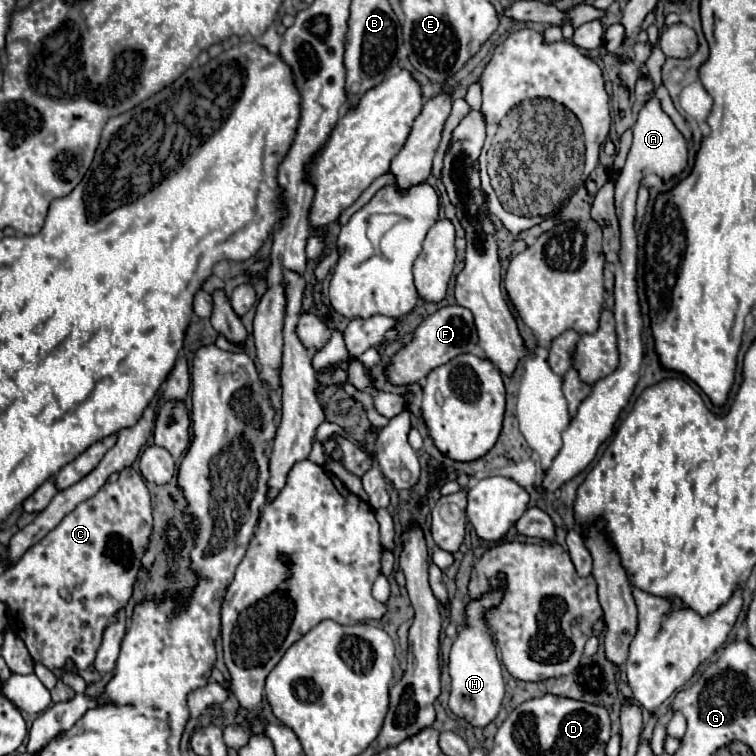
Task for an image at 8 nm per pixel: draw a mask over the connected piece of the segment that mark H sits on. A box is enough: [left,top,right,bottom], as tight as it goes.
[449,590,505,728]

